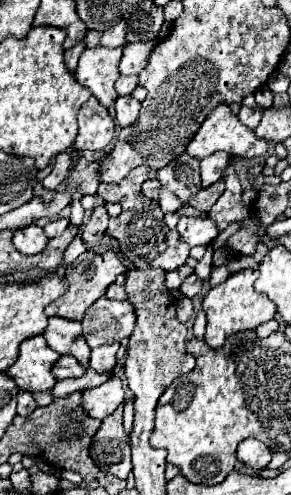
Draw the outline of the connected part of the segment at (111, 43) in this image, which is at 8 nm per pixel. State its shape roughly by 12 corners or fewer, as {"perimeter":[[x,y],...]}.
{"perimeter":[[118,22],[102,32],[100,44],[106,48],[124,46],[126,24]]}

